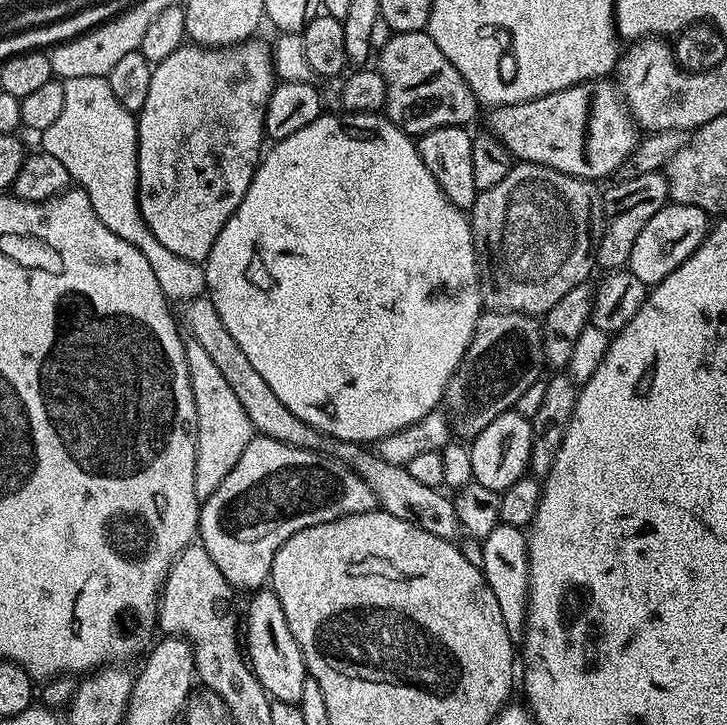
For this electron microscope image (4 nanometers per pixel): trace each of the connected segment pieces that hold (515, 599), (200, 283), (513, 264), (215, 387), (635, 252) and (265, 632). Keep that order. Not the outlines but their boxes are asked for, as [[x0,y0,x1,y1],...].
[[478,522,530,642],[39,76,205,302],[470,162,606,318],[189,354,254,501],[627,202,709,286],[244,587,309,705]]

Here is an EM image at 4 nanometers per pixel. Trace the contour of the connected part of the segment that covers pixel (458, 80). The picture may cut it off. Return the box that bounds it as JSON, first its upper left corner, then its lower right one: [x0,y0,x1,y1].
[378,31,478,138]

